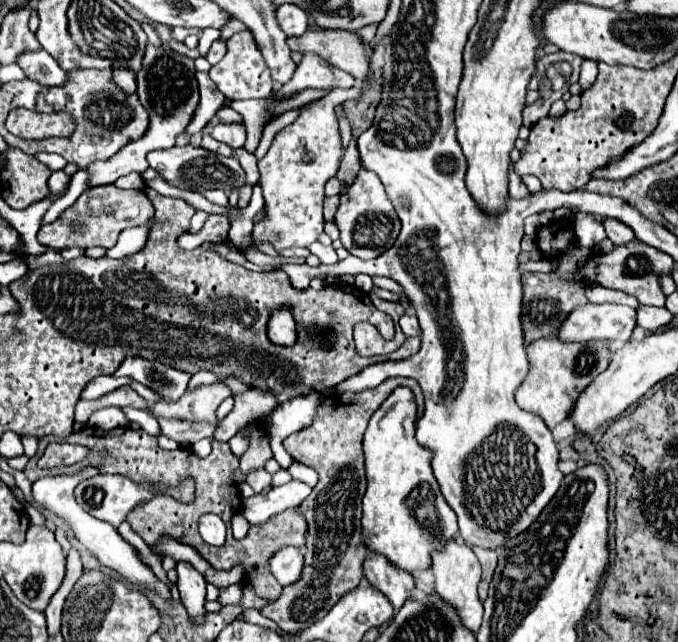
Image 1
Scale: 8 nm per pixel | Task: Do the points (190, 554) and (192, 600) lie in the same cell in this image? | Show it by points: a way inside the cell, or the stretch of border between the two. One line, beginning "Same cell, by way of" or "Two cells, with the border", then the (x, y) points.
Two cells, with the border (177, 562), (185, 561), (191, 563), (192, 567), (194, 567), (196, 571), (199, 571), (200, 573), (204, 574)

